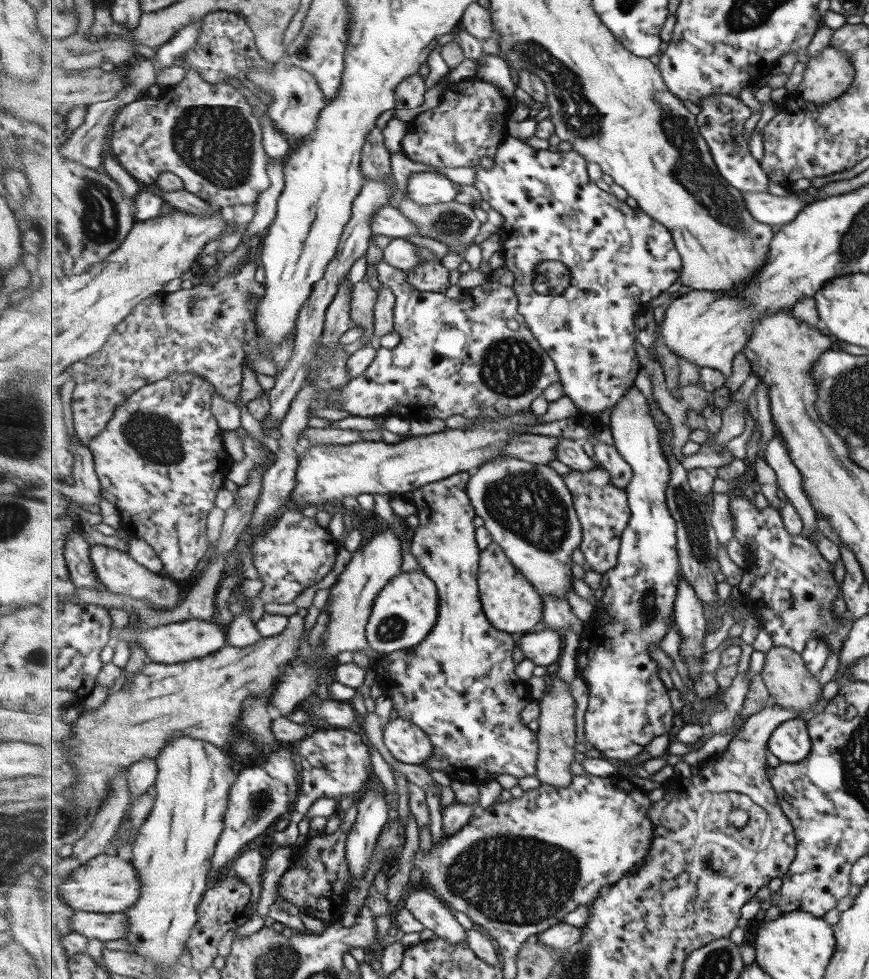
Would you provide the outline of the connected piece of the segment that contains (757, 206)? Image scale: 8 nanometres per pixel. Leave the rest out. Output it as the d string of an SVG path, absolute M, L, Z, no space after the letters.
M810 185L803 193L805 195L797 196L792 193L789 197L774 196L769 191L757 191L757 193L744 193L744 200L747 209L759 222L771 226L775 224L784 226L793 222L806 206L811 204L810 198L814 198L817 189L819 188Z

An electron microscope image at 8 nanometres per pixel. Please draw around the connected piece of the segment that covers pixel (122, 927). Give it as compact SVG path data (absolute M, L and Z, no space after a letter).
M76 911L71 927L74 932L81 933L87 938L101 940L106 943L110 940L123 939L129 930L129 917L123 912L94 913Z

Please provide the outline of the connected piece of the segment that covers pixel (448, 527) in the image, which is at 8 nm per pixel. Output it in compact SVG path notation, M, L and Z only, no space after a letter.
M457 472L443 480L431 482L410 495L419 518L417 530L410 532L411 553L416 557L421 571L425 572L440 590L440 618L436 628L420 645L412 650L399 650L380 655L372 662L376 681L393 702L398 716L419 725L433 742L433 757L419 764L427 771L439 770L451 780L474 783L493 782L498 774L517 778L533 776L538 771L539 741L537 732L529 729L521 719L521 712L532 701L528 683L515 674L513 648L515 638L505 636L488 622L480 597L480 552L473 526L475 508L467 494L470 472Z

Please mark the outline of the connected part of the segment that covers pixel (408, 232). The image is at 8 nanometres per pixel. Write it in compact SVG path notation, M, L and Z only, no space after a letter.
M390 205L383 206L371 220L371 229L375 235L387 235L391 238L407 238L419 236L419 227L415 221L402 214L398 208Z

